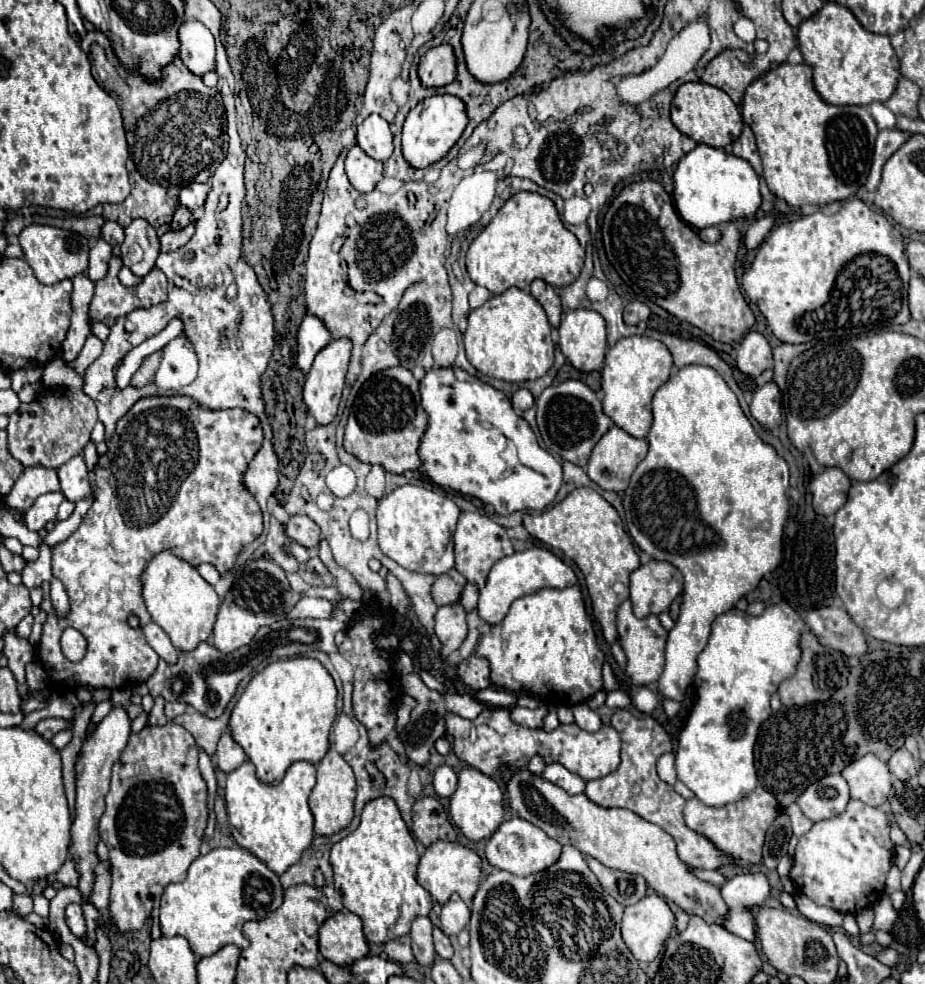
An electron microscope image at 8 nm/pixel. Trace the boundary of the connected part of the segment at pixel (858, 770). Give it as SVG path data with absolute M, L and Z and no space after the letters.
M867 754L851 762L841 770L841 776L851 788L851 798L869 806L883 806L893 794L887 764L875 758L875 754Z

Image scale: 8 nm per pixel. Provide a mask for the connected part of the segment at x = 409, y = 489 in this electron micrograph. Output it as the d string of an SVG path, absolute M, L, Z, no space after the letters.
M405 484L395 488L391 494L379 500L377 526L379 526L379 548L385 556L395 560L399 566L421 572L421 574L445 574L453 568L453 532L459 520L459 506L440 492L423 485Z

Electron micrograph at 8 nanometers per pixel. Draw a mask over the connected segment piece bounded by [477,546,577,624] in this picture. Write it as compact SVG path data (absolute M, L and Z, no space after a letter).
M527 548L521 552L513 552L507 558L501 558L489 572L487 576L487 584L479 594L479 616L487 622L487 624L495 624L501 622L507 614L507 608L511 606L513 600L533 594L541 588L565 588L577 584L577 576L573 572L571 566L567 566L561 558L557 558L553 552L549 552L547 548Z

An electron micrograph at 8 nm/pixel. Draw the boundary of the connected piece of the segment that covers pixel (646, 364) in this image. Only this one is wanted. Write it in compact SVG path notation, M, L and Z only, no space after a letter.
M629 336L621 338L613 348L607 350L601 388L603 388L603 412L625 432L635 438L645 438L649 434L653 414L651 400L661 384L669 380L673 366L671 352L667 346L649 336Z

